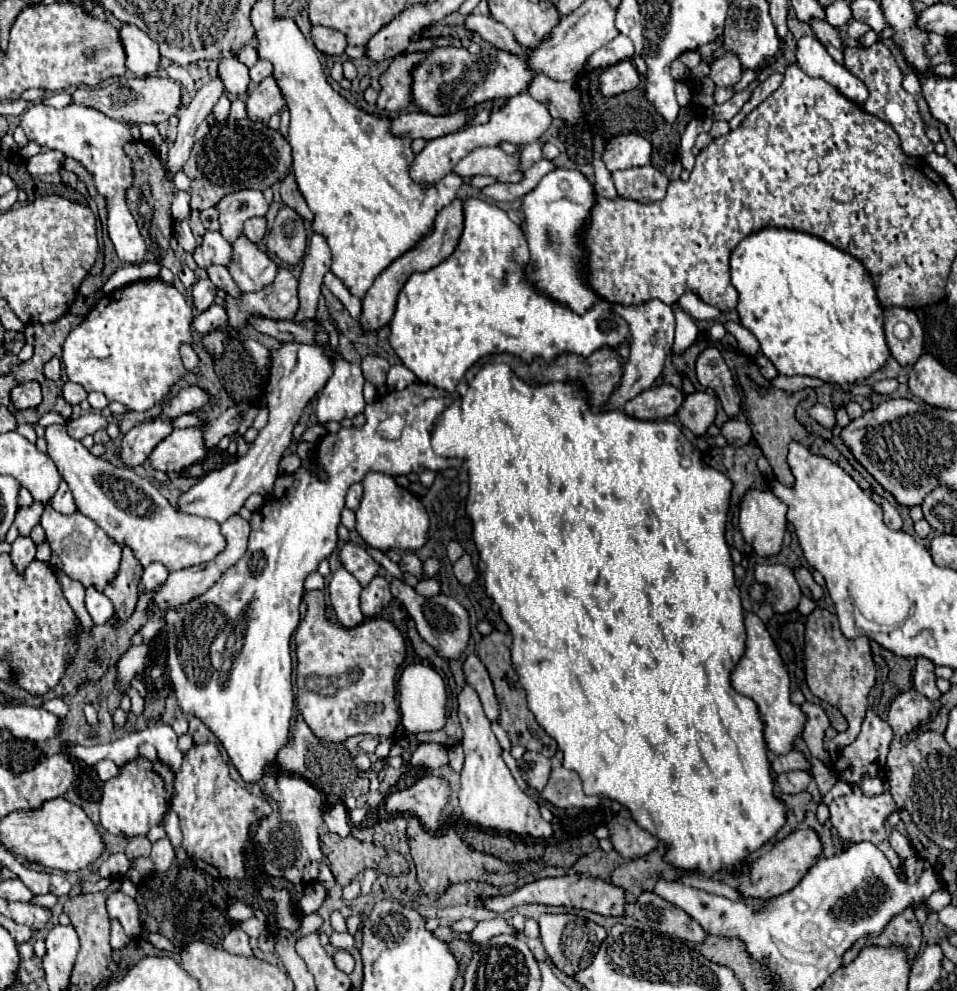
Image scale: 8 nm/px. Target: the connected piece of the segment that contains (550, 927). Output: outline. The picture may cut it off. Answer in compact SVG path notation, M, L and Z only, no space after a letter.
M573 913L541 915L539 917L539 927L541 927L541 941L543 941L545 951L549 953L555 967L559 967L565 975L573 975L579 969L585 969L587 965L591 965L595 953L599 951L599 945L607 937L607 931L601 925L597 925L593 921L587 921L587 919L583 919L579 915L573 915Z

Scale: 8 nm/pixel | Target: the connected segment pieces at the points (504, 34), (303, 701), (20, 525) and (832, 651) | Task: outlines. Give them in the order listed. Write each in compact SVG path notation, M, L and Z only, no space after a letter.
M471 13L465 19L465 27L473 33L477 33L479 37L483 37L485 41L489 41L491 45L505 49L505 51L513 51L513 53L523 53L523 47L515 41L513 33L501 25L499 21L495 21L489 15L479 15L479 13Z
M307 591L303 595L303 601L307 603L307 613L305 613L305 619L299 623L297 631L295 631L295 653L297 653L297 709L299 713L303 715L305 723L309 725L309 729L323 741L335 741L335 743L341 743L343 739L347 737L353 737L353 735L373 735L373 737L391 737L399 725L399 705L397 705L397 699L395 699L395 677L397 677L397 671L399 671L399 665L403 663L405 659L405 641L403 641L403 635L399 633L399 629L391 623L391 621L385 621L385 619L369 619L369 621L363 621L359 623L357 627L353 629L347 629L347 627L341 627L337 623L331 623L327 617L325 617L325 601L323 601L323 593L321 591Z
M33 503L29 509L19 509L17 511L17 519L13 523L13 527L7 533L7 543L13 543L17 537L29 537L31 529L39 523L43 513L43 505L41 503Z
M817 607L805 623L805 673L807 673L807 685L815 697L819 697L825 703L831 703L837 707L843 717L849 723L849 729L845 733L839 733L833 743L843 749L849 743L853 743L859 735L861 723L865 719L867 711L867 695L869 689L875 685L876 667L871 657L869 639L865 635L857 639L845 639L839 631L837 615L829 613L823 607Z

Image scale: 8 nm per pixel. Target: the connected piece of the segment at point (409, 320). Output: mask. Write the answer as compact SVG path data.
M469 197L463 201L463 215L463 235L453 255L429 271L413 273L405 281L397 299L395 315L389 323L389 343L393 351L419 381L453 393L467 369L487 355L491 347L495 347L499 353L519 355L521 359L529 361L537 355L543 359L555 359L563 351L589 357L599 347L617 349L621 341L629 341L627 323L619 315L613 315L611 303L601 301L581 317L531 287L531 283L525 279L525 267L529 263L527 241L521 227L513 223L503 209L493 203L485 203L483 199Z

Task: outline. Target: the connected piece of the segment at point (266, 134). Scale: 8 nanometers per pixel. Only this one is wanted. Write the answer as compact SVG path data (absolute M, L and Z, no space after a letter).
M225 119L217 123L217 135L207 135L195 143L183 173L191 179L191 209L203 211L215 207L225 195L243 189L267 189L285 179L291 169L291 147L279 131L255 121Z

